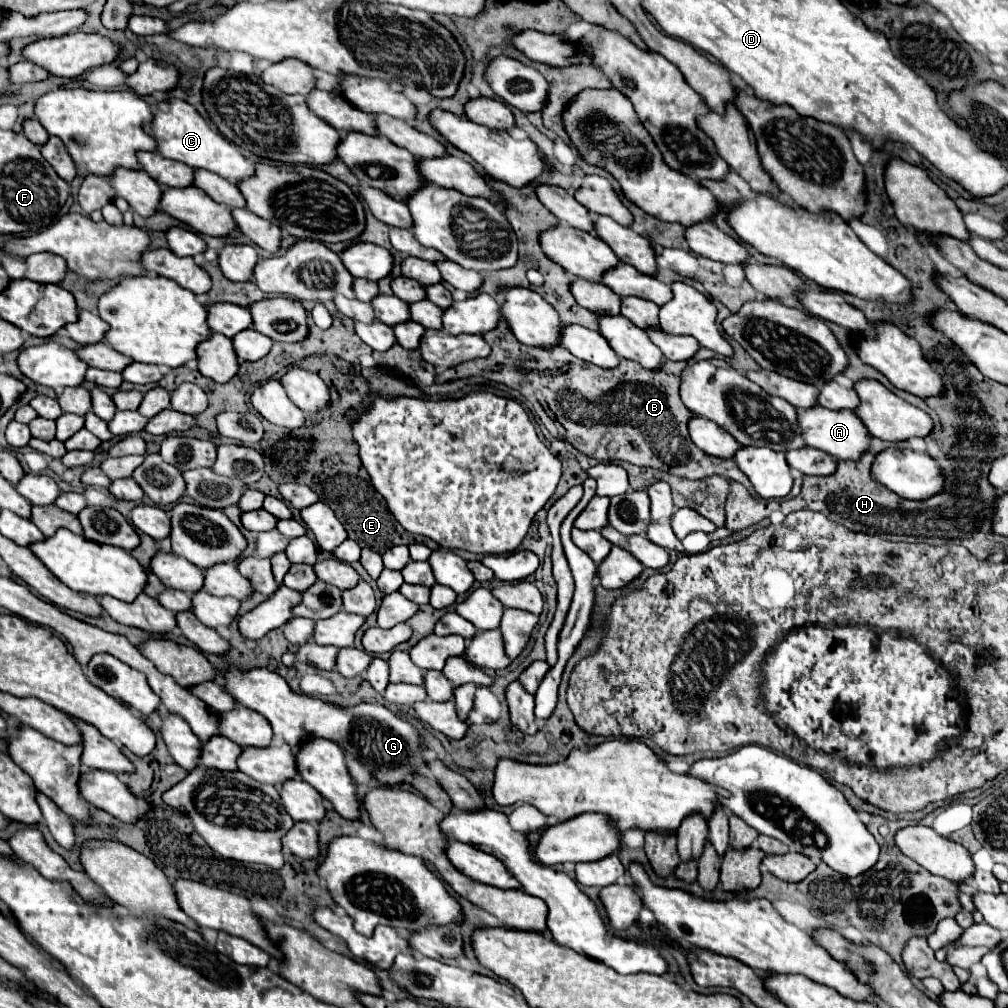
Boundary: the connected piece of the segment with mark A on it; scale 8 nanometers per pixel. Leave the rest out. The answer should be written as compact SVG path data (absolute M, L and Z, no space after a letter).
M812 406L812 408L796 408L798 414L798 424L802 426L802 438L806 438L806 444L812 448L818 448L826 454L832 454L842 460L858 460L860 454L868 448L870 444L870 434L860 422L860 418L854 416L850 410L830 410L822 406Z

